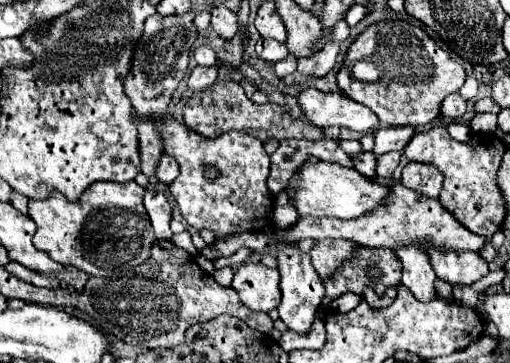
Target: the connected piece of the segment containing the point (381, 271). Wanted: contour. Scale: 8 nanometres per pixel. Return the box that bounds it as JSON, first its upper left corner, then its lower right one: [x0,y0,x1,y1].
[321,247,401,307]

